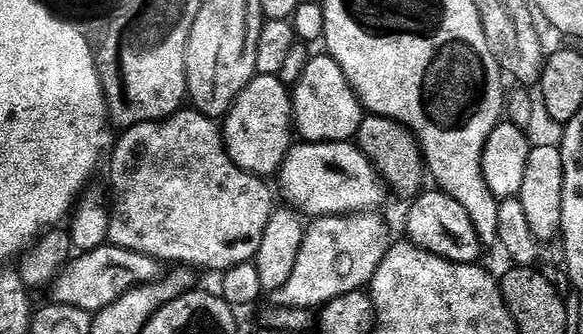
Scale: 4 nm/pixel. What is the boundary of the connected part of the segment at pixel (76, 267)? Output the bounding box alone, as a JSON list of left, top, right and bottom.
[52,245,164,313]

